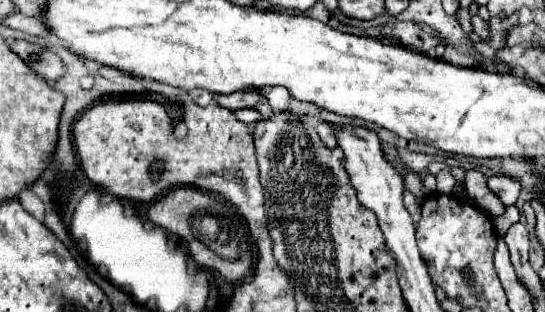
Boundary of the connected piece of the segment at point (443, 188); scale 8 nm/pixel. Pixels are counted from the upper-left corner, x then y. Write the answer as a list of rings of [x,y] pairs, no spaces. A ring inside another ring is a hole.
[[[445,168],[445,170],[441,170],[435,178],[437,178],[437,192],[439,192],[439,194],[445,194],[445,196],[447,196],[447,194],[451,196],[451,194],[453,194],[453,186],[455,186],[455,178],[451,176],[451,170]]]

